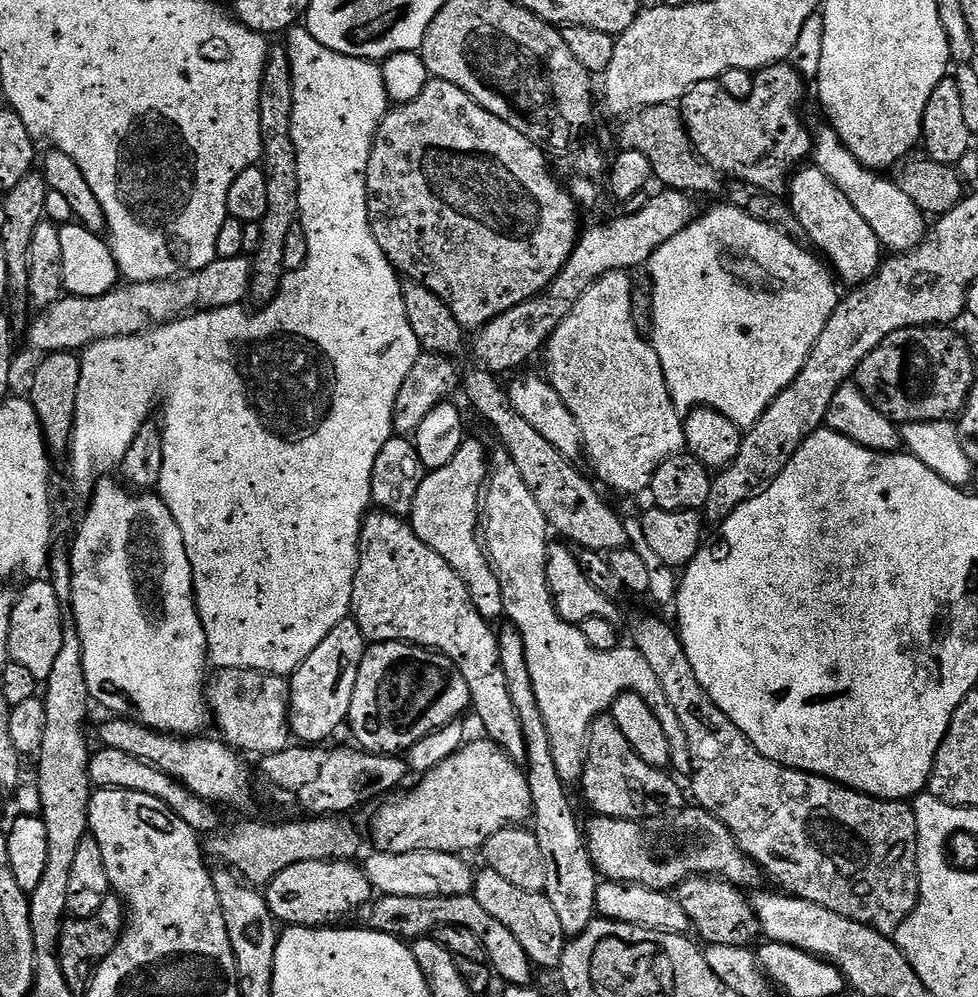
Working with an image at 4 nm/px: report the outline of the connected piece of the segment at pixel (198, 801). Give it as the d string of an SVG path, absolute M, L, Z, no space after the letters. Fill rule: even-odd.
M97 747L90 755L88 773L96 788L117 788L118 790L134 790L138 794L150 794L150 798L158 798L186 822L198 834L211 834L221 827L222 821L218 813L217 805L196 796L184 784L180 784L162 770L126 754L126 750L114 750L113 748Z

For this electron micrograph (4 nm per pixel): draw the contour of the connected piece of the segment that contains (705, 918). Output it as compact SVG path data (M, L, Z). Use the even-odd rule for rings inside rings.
M692 876L676 885L674 895L678 902L682 902L682 910L686 910L686 918L690 918L692 928L697 932L695 935L705 945L743 944L748 946L753 943L751 940L755 936L761 935L760 923L754 914L749 897L728 880L710 876Z

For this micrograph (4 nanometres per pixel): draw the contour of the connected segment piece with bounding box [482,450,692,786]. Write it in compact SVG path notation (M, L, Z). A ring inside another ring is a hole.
M497 452L497 456L496 453L494 456L495 467L491 469L486 481L486 491L482 496L482 543L502 586L504 616L522 634L522 642L526 646L526 666L530 666L534 698L538 698L538 710L542 710L542 718L550 734L550 750L554 750L554 766L558 766L558 774L565 785L572 786L579 781L584 773L588 734L592 723L597 716L607 713L612 703L624 692L637 692L650 706L650 710L654 710L658 722L662 722L662 730L666 730L666 738L670 738L671 767L684 774L691 773L690 742L686 742L686 730L682 730L682 722L678 722L678 714L674 714L674 706L670 706L666 693L662 691L662 682L658 682L658 677L647 664L646 658L642 658L642 654L634 646L621 646L609 652L594 650L588 645L586 638L582 638L577 625L566 622L557 614L546 582L546 558L550 543L548 523L542 510L538 510L538 502L534 502L526 482L522 482L518 466L512 464L507 452Z

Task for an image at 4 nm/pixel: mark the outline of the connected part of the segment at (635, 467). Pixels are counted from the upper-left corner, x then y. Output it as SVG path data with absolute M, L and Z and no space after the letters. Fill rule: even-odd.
M608 272L602 278L598 278L598 282L594 282L594 286L590 286L590 290L586 290L586 294L582 294L582 298L578 298L578 306L574 306L574 310L570 310L566 322L562 322L562 326L558 326L558 330L554 330L554 334L549 338L546 345L546 356L547 352L548 372L546 371L546 379L549 384L554 386L554 390L558 390L562 402L566 402L570 414L574 414L580 431L583 455L586 460L588 456L593 470L616 492L647 493L651 489L652 479L658 470L658 466L662 466L662 462L666 462L666 458L676 456L679 452L685 451L684 421L682 413L674 406L674 402L668 393L668 387L664 381L662 362L658 362L658 354L646 339L645 333L640 332L634 326L631 275L628 272Z

